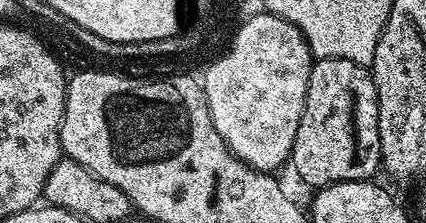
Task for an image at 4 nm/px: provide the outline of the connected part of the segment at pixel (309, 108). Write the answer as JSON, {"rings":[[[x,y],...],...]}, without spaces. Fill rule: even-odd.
{"rings":[[[318,58],[312,63],[310,80],[306,88],[304,111],[298,124],[298,132],[294,136],[290,166],[308,186],[323,188],[335,182],[363,182],[373,177],[381,159],[356,158],[363,150],[379,151],[380,129],[378,128],[378,92],[372,79],[369,67],[354,64],[354,60],[341,58]]]}

